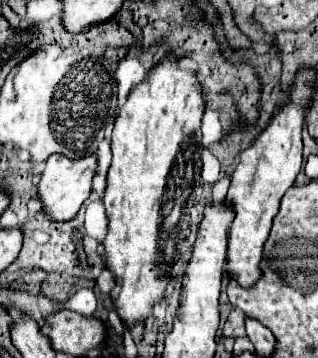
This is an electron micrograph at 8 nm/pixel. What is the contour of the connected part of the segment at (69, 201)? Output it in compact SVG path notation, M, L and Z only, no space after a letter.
M52 155L46 161L46 167L38 181L38 199L42 203L42 211L50 221L70 221L76 217L78 209L86 201L92 191L90 179L96 171L96 155L84 159L68 159L64 155Z

